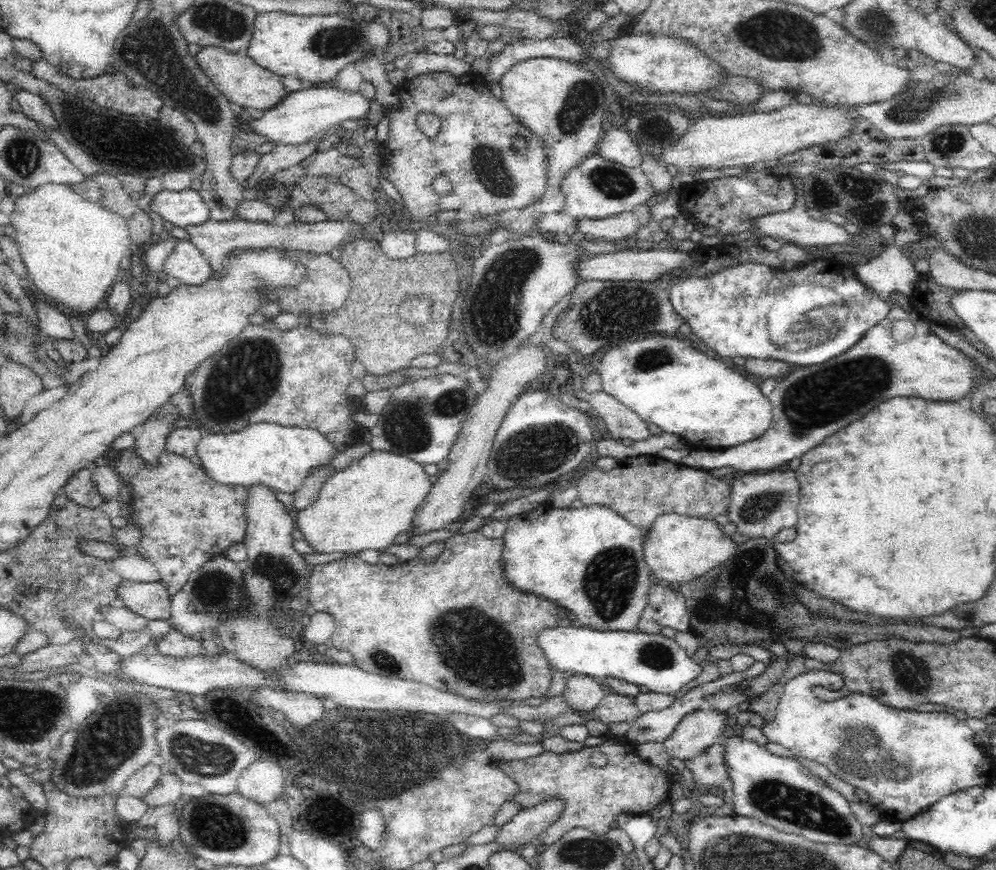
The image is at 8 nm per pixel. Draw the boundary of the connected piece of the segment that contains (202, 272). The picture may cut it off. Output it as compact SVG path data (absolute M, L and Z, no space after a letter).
M188 239L179 240L165 260L164 276L178 278L183 286L199 287L212 272L200 251Z

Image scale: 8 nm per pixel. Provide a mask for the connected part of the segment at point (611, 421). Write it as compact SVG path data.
M584 391L582 394L578 393L578 398L590 403L591 413L602 417L607 429L606 437L616 442L632 439L632 442L637 443L638 440L644 440L650 436L647 422L642 420L640 415L604 391L591 394Z

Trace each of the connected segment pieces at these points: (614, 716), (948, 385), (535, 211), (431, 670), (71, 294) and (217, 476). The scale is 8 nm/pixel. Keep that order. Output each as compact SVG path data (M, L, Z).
M608 694L596 705L596 708L593 708L595 718L607 725L610 722L628 721L631 723L641 715L632 700L632 696Z
M889 303L886 318L866 331L849 351L824 364L800 368L776 384L768 397L772 402L774 420L762 438L730 448L705 451L665 447L657 455L676 464L708 471L724 466L747 473L772 470L792 458L805 455L810 448L822 444L824 438L862 418L882 400L908 396L935 402L956 402L968 395L972 378L976 376L978 370L972 368L970 358L933 334L926 318L917 311L906 312L898 305Z
M548 57L518 62L502 76L500 85L507 110L546 150L547 187L543 197L524 208L516 220L502 228L508 238L518 239L534 234L537 230L536 223L543 214L564 212L565 193L561 191L561 184L566 172L570 168L576 168L596 151L600 138L604 136L604 90L589 68L585 69L564 59Z
M472 531L466 534L453 534L445 540L446 546L443 552L436 557L436 561L424 563L422 559L400 563L394 567L385 565L370 565L363 562L356 554L347 559L336 560L329 564L314 566L309 570L310 576L305 595L309 604L318 614L330 614L335 623L335 631L331 636L332 646L338 650L348 650L354 656L354 664L366 672L377 675L397 676L398 678L408 678L416 680L428 686L434 686L442 692L452 693L463 699L473 699L476 701L514 701L522 703L524 700L533 697L542 697L549 692L552 683L553 668L547 662L546 655L539 647L538 633L543 629L558 627L558 608L552 601L544 597L526 594L514 589L505 580L502 566L502 552L504 541L502 539L488 539L479 531Z
M46 183L37 186L29 195L15 200L10 210L20 256L27 275L32 279L33 290L44 294L76 315L93 313L107 299L109 290L122 273L120 264L132 242L126 222L117 214L103 208L98 202L89 202L68 185Z
M250 424L233 433L206 433L197 444L200 468L212 480L225 485L265 485L292 494L309 476L308 470L330 462L337 448L317 430L282 428L278 424Z

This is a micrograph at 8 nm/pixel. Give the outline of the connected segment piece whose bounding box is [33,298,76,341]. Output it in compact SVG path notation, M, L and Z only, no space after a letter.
M34 298L34 300L36 300L36 304L33 307L38 315L37 326L41 334L52 336L52 338L58 340L76 341L74 329L66 314L53 309L48 303L38 302L38 298Z

